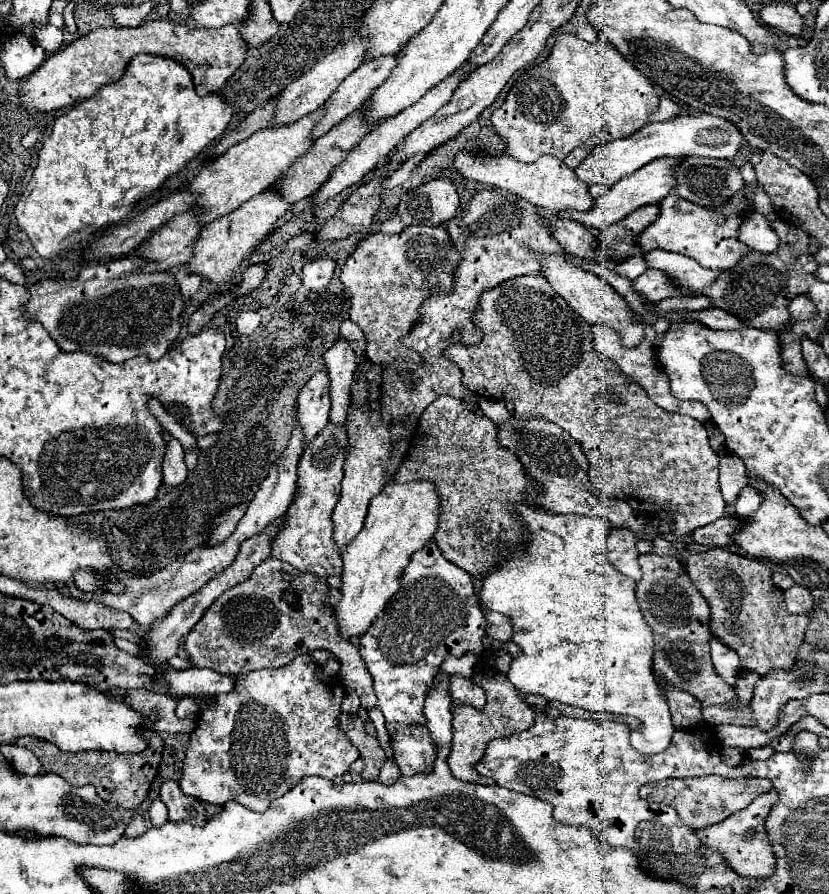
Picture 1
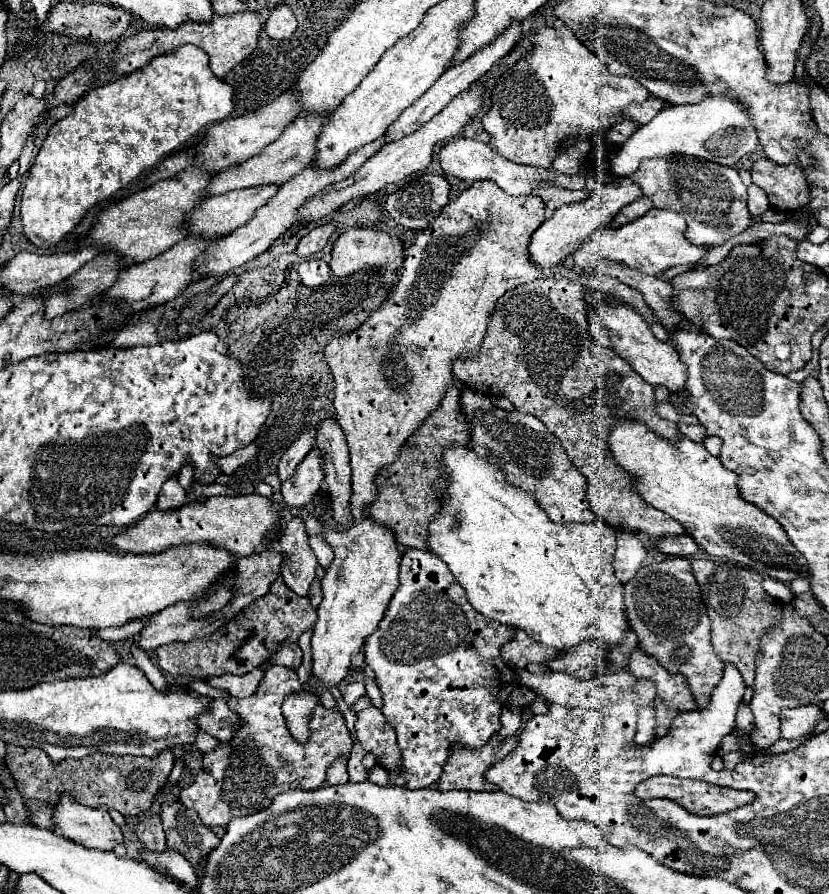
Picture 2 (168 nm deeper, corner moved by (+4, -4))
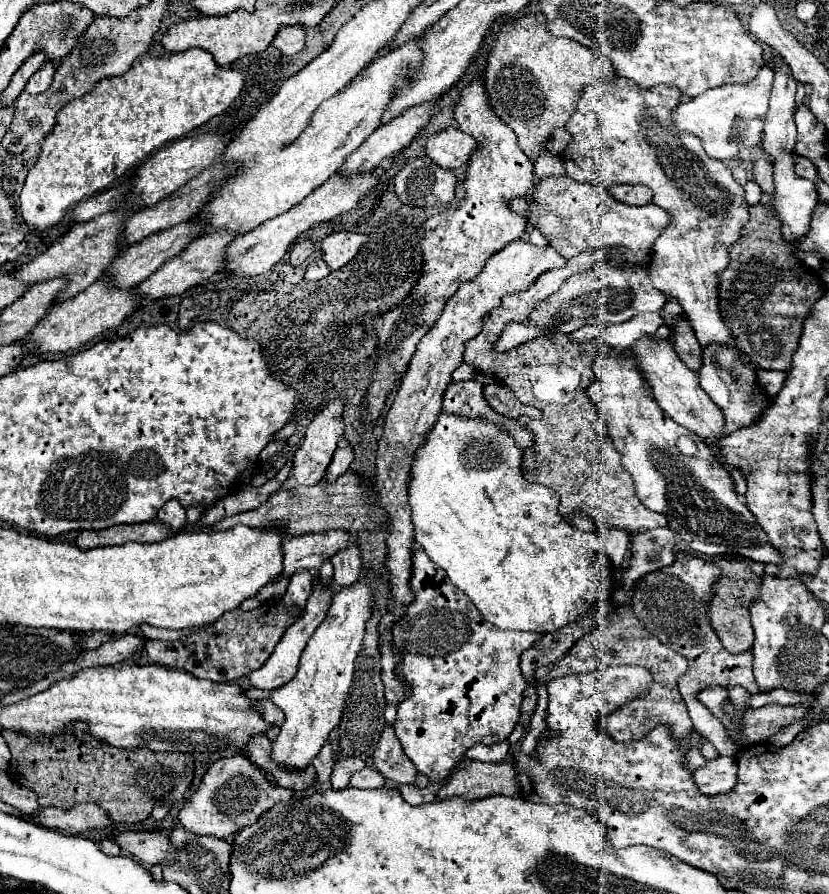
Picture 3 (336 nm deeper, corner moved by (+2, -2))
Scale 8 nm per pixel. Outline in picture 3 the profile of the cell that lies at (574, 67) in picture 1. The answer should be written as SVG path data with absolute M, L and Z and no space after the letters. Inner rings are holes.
M541 12L521 16L501 26L485 70L485 92L497 118L505 120L519 138L521 150L535 162L553 130L565 126L575 112L581 88L589 84L613 84L617 74L605 56L595 56L571 38L553 36Z

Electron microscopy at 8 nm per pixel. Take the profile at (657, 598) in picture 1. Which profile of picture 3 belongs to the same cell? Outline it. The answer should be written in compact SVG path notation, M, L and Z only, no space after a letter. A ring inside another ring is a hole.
M679 552L671 566L645 574L643 580L639 580L629 594L623 586L619 586L615 590L613 602L615 606L629 606L649 634L657 636L667 648L675 648L675 652L679 652L689 660L687 672L679 678L679 692L687 704L689 716L693 720L693 728L701 732L719 750L719 754L735 756L737 746L735 742L731 742L725 726L721 724L721 720L715 720L713 714L697 698L697 694L711 684L725 686L725 688L743 686L749 692L759 692L753 676L753 654L727 652L711 628L707 610L709 610L709 600L713 596L713 578L717 578L719 574L717 570L719 568L705 558Z

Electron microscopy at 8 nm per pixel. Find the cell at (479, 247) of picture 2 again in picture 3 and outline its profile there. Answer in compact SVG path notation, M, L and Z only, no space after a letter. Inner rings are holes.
M481 78L461 92L461 100L455 106L455 120L465 134L479 142L481 148L473 154L473 160L469 160L467 166L467 192L463 204L455 210L443 210L423 224L423 274L413 286L413 292L409 292L401 304L389 312L383 312L383 316L373 316L371 326L379 338L379 352L375 358L375 370L363 394L369 408L367 424L373 424L373 420L383 414L383 408L387 410L385 402L393 392L397 392L399 380L405 376L419 340L439 320L447 300L453 296L453 292L457 292L459 284L473 280L495 252L505 248L505 244L521 238L529 222L525 216L521 216L521 212L513 212L509 204L517 198L533 200L533 164L519 148L517 134L493 114Z

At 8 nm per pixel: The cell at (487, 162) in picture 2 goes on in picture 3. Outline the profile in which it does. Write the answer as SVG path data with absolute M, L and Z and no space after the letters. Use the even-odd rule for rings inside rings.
M447 128L433 134L425 144L425 154L443 168L455 170L469 162L473 152L479 148L477 140L457 128Z

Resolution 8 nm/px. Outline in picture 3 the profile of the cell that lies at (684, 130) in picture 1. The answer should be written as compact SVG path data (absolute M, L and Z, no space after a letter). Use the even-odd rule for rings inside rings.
M765 66L749 84L725 84L719 88L711 88L687 102L681 102L679 108L671 112L673 126L681 132L697 136L707 156L713 160L731 160L737 158L737 154L743 150L757 150L761 148L761 132L769 108L771 82L773 72L769 66Z

